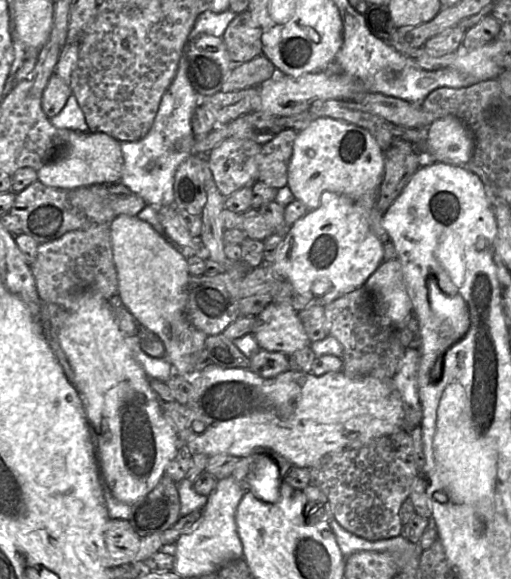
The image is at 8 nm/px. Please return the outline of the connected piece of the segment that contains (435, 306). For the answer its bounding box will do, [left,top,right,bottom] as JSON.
[426,275,469,339]

